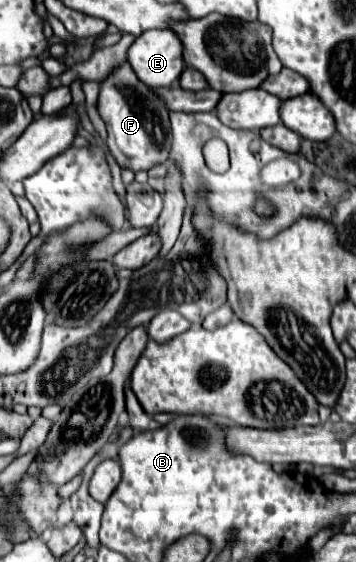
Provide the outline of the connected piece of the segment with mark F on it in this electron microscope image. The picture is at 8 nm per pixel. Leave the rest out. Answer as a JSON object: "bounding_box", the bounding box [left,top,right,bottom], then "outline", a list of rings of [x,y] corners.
{"bounding_box":[97,63,173,173],"outline":[[[129,63],[115,69],[101,83],[97,109],[107,125],[109,133],[107,147],[121,169],[131,169],[133,173],[137,173],[137,171],[149,171],[155,165],[165,165],[169,161],[173,143],[169,111],[163,107],[159,95],[137,79]]]}

